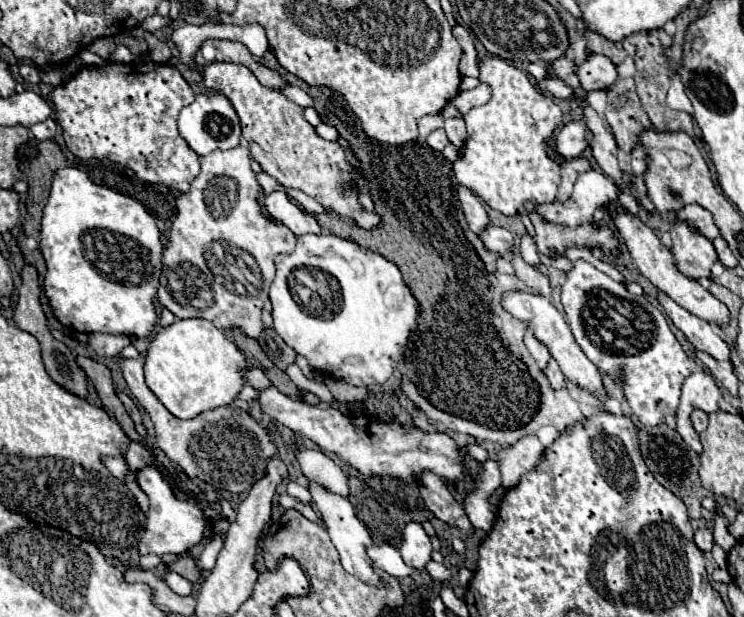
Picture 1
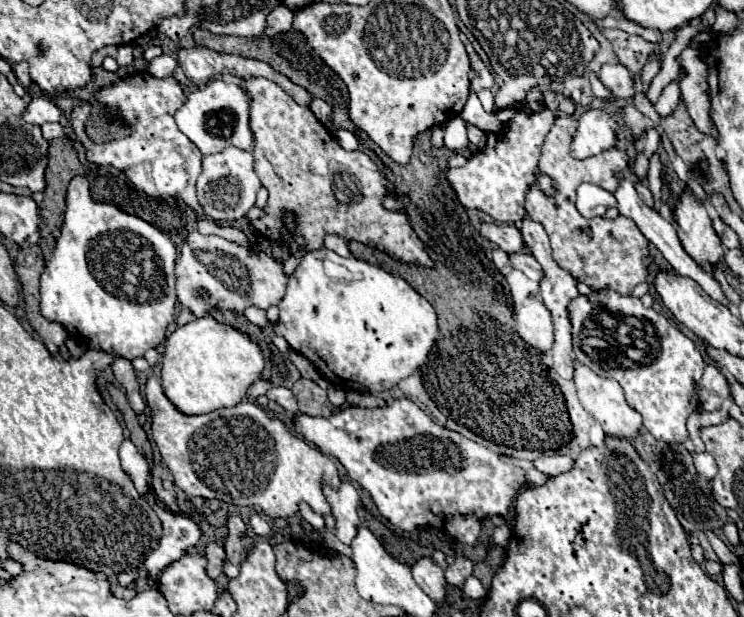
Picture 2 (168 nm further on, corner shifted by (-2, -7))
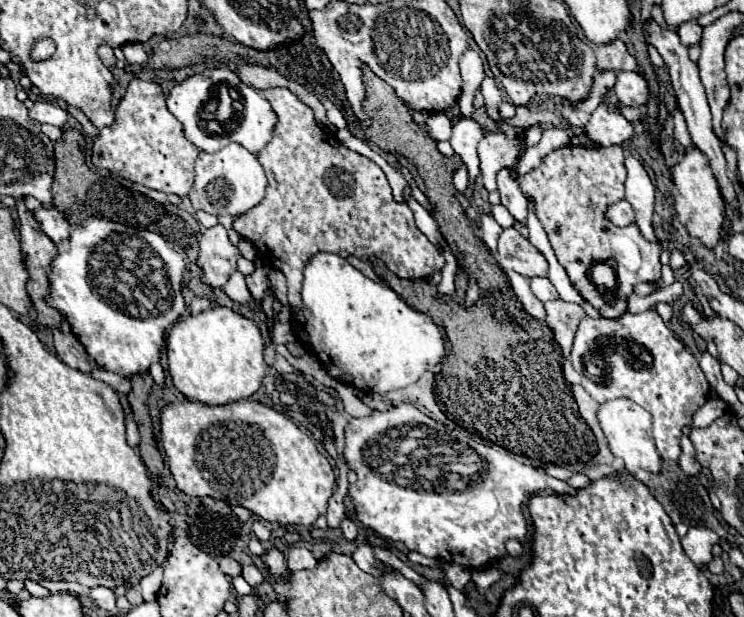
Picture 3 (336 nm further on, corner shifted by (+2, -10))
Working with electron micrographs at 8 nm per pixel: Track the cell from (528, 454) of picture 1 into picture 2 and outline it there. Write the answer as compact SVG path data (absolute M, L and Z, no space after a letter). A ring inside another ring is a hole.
M544 453L532 463L544 475L560 475L560 473L566 473L574 465L574 461L562 453Z

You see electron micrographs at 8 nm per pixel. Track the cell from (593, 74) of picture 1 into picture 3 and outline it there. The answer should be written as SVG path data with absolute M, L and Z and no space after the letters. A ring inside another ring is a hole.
M620 72L614 92L624 106L642 108L648 102L648 82L638 72Z

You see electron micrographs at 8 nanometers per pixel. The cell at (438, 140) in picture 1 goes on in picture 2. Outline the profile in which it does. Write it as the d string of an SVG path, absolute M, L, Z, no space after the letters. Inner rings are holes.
M460 117L450 119L444 125L444 147L450 151L460 151L468 145L468 137L466 137L466 123Z

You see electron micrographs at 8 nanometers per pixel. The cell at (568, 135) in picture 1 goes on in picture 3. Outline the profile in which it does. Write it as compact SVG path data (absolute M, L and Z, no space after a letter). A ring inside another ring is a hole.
M608 90L586 124L588 138L594 140L598 146L612 146L630 140L634 134L634 126L620 114L620 110L622 104L614 98L612 90ZM610 104L614 104L616 108L608 110Z

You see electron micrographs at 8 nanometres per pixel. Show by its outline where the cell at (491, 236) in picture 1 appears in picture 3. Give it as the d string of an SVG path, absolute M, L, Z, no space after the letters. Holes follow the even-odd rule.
M532 278L530 284L532 284L532 292L534 292L542 302L548 302L548 300L556 300L556 298L558 298L558 292L556 292L556 288L550 284L548 278Z

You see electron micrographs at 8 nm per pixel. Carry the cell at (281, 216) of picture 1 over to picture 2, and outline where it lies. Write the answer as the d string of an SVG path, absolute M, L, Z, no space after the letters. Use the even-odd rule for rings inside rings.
M326 235L324 237L324 247L330 249L330 251L334 251L334 253L338 253L338 255L342 255L342 257L348 257L350 255L348 241L346 239L342 241L338 235Z

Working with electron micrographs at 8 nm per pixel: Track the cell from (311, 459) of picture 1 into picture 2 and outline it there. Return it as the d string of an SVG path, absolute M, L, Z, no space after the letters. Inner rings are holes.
M342 481L338 489L324 487L324 495L328 505L332 507L332 517L336 521L334 535L348 545L350 539L354 539L354 527L358 525L358 491L352 487L350 481Z

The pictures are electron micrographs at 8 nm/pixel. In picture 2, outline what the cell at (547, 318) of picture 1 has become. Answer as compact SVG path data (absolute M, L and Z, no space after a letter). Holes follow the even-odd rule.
M578 359L572 361L572 367L574 367L574 383L576 383L576 389L578 389L578 397L580 397L582 407L592 417L596 417L596 421L602 425L606 435L632 439L642 429L642 417L632 407L626 405L624 395L622 395L622 387L618 387L618 383L614 379L608 379L608 377L594 373L590 367L586 367Z

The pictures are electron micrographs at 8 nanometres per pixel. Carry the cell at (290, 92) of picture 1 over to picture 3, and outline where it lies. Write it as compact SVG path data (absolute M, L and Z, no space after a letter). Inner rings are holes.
M326 104L326 110L328 110L328 120L334 124L334 126L338 126L338 128L346 128L348 124L346 124L346 120L344 120L344 116L342 116L342 112L334 106L334 104Z

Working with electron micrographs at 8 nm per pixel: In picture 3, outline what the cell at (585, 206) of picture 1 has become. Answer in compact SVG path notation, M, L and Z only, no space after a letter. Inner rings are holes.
M620 200L620 202L612 204L612 206L608 208L606 216L608 216L616 226L630 226L630 224L636 224L634 208L632 208L626 200Z

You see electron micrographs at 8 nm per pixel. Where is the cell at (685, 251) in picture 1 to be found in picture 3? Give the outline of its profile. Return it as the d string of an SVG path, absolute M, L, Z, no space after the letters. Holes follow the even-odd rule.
M692 144L682 154L680 162L672 168L672 176L674 176L674 208L676 208L680 224L684 224L690 236L700 238L708 248L714 248L722 234L726 208L724 208L724 200L722 200L718 182L712 174L706 154Z

